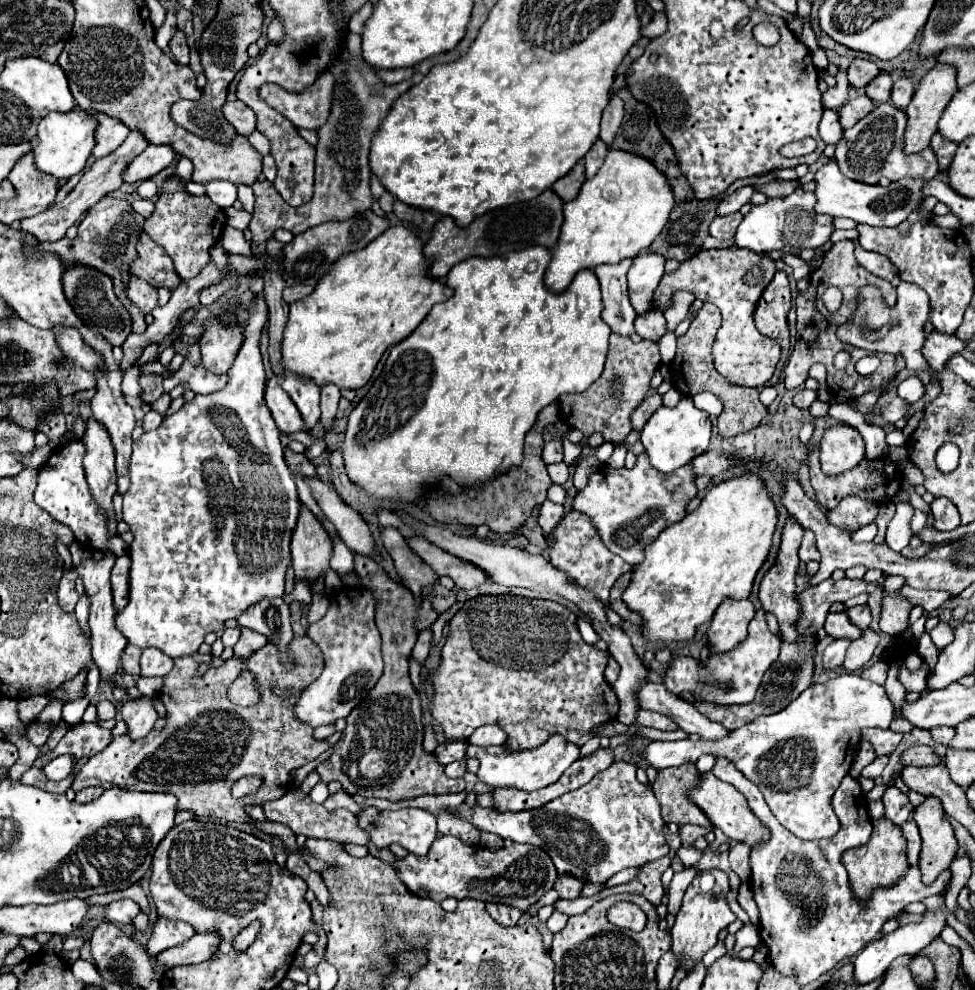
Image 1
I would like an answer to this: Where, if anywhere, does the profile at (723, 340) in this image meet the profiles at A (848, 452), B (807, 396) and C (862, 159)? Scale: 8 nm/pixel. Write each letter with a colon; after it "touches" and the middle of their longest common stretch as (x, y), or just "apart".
A: apart
B: apart
C: apart

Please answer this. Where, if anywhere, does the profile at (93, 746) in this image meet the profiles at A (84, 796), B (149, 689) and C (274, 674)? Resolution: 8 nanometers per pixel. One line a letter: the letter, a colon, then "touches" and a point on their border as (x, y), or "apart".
A: apart
B: apart
C: touches (103, 749)

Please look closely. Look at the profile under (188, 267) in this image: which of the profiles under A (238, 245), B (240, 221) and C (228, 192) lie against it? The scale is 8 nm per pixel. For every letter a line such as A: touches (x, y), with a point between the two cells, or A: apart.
A: touches (221, 233)
B: touches (225, 216)
C: touches (214, 202)

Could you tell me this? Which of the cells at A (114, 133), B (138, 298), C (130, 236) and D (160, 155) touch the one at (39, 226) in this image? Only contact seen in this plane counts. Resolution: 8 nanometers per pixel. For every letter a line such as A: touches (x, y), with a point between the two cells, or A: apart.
A: touches (116, 148)
B: apart
C: touches (93, 205)
D: touches (130, 162)

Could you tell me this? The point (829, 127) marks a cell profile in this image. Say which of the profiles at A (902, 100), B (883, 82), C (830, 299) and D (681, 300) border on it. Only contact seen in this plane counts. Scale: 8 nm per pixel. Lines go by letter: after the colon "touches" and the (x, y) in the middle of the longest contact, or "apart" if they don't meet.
A: apart
B: apart
C: apart
D: apart

